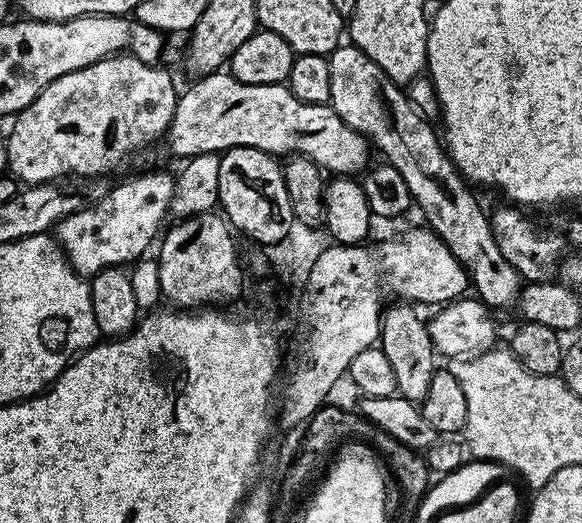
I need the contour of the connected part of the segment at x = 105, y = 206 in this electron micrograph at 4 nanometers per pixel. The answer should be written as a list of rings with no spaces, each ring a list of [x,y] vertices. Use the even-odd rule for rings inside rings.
[[[145,172],[134,180],[125,180],[122,184],[115,185],[114,188],[112,185],[102,200],[86,204],[78,212],[72,212],[67,218],[63,218],[55,225],[55,239],[65,251],[71,267],[80,276],[92,278],[108,268],[129,266],[142,259],[148,253],[145,251],[152,246],[153,239],[155,239],[154,244],[158,239],[165,216],[170,215],[169,203],[173,201],[173,181],[174,177],[168,176],[165,172]]]

